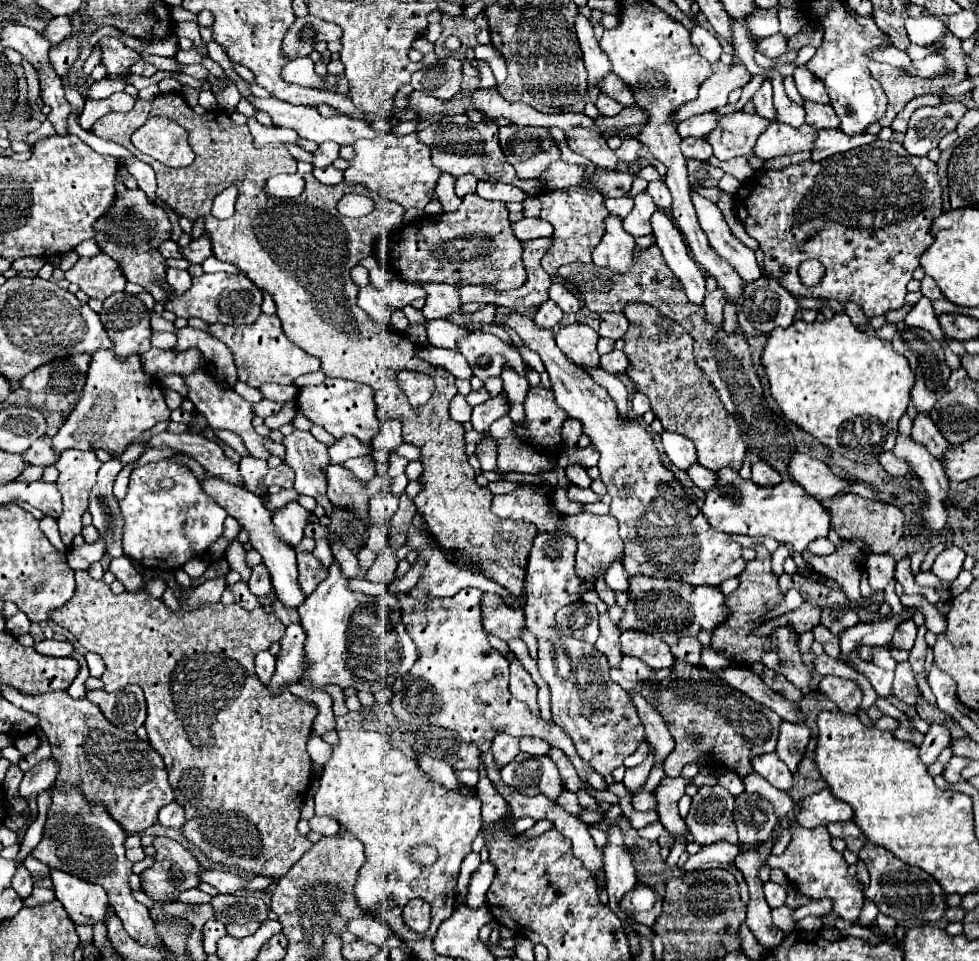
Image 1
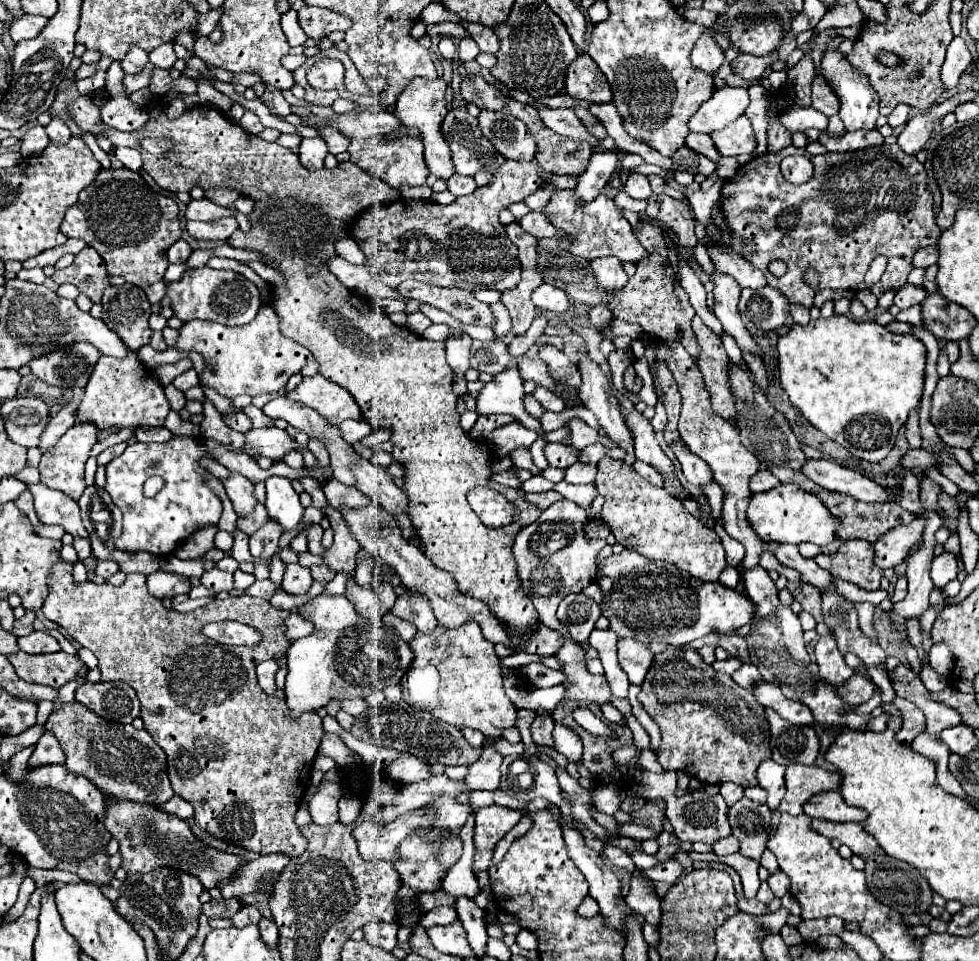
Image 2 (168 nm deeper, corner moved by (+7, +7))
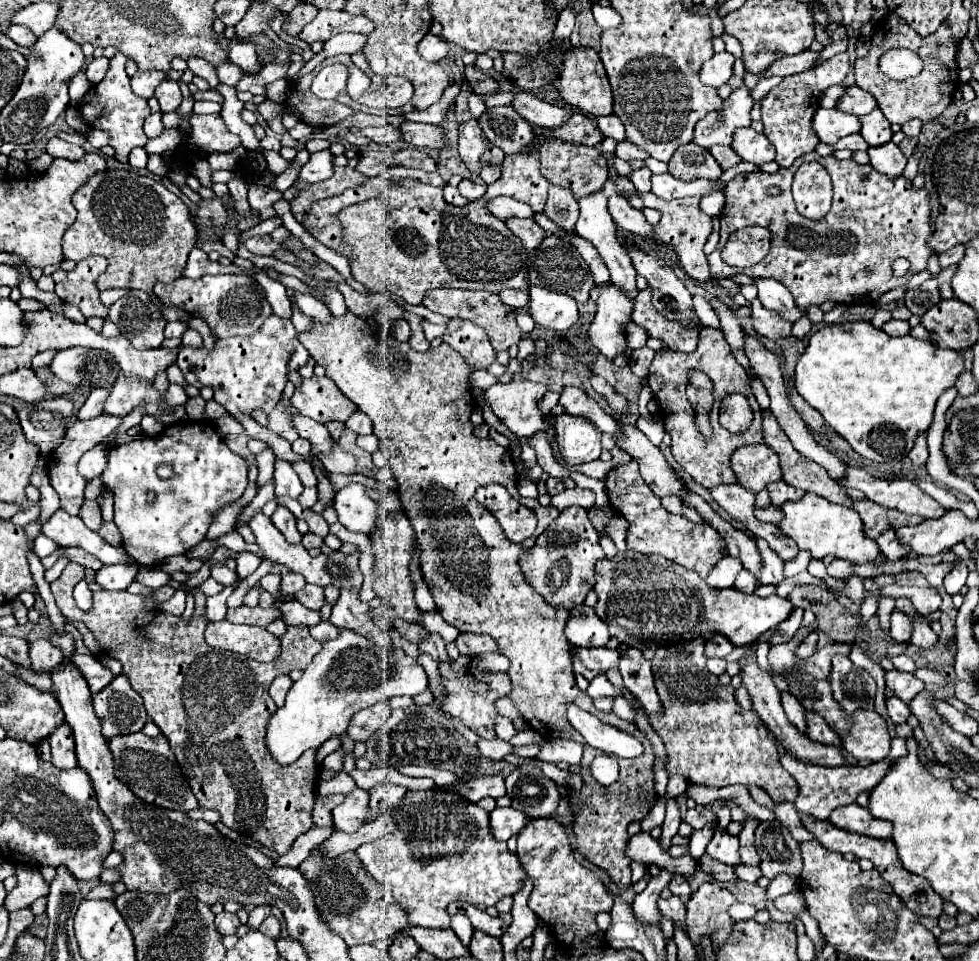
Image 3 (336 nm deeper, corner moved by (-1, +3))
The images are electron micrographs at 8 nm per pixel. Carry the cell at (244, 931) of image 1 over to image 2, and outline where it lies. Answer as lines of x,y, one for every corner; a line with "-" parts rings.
244,905
234,917
232,917
232,923
236,927
246,927
246,925
252,925
252,923
258,923
260,921
260,911
252,905

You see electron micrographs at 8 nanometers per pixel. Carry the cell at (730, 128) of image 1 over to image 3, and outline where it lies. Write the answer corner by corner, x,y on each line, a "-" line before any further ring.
742,127
734,131
732,149
738,153
742,161
750,161
756,165
774,161
772,143
764,137
764,133
756,133
752,127

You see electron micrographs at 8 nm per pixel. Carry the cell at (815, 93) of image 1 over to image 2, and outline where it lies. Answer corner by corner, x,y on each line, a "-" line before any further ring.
818,75
814,79
814,85
812,85
812,105
818,111
822,111
824,115
828,115
828,117
838,115
838,111
840,111
840,99
836,97
836,93
828,85
828,81
824,81
822,75

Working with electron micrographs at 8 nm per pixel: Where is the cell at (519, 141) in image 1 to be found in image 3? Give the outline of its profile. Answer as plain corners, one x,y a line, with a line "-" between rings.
512,105
486,109
478,123
488,141
500,147
506,155
522,153
534,143
532,125
526,119
522,119

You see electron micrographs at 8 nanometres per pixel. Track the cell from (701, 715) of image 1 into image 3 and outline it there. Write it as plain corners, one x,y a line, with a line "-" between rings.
702,639
666,645
656,649
656,657
652,659
662,713
650,715
648,721
664,741
668,753
666,773
678,773
692,783
708,787
734,783
758,785
774,801
794,801
798,785
782,769
778,745
770,737
768,727
752,709
746,711
738,705
732,685
720,685
718,677
708,671
702,645

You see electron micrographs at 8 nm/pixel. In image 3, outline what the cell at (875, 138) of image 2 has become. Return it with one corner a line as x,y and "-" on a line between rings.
888,141
886,145
868,147
868,157
870,157
870,165
888,177
898,177
906,165
906,157
892,141

